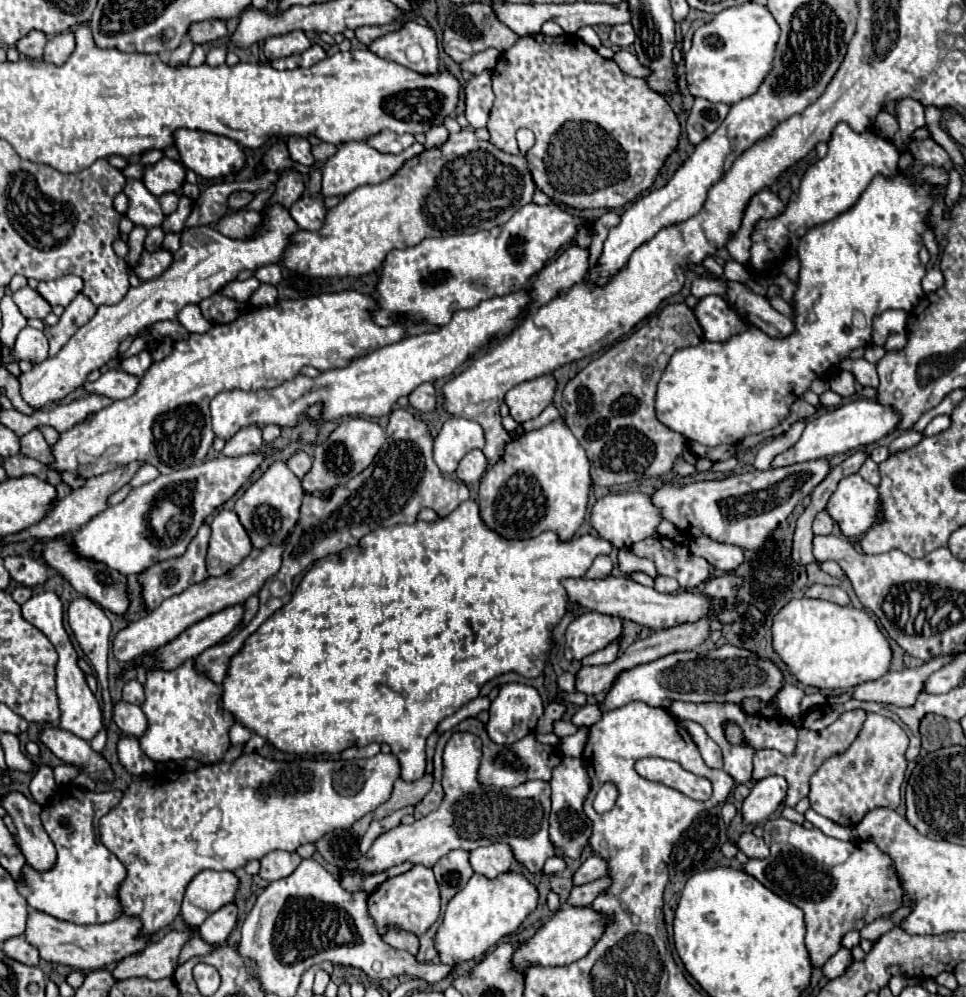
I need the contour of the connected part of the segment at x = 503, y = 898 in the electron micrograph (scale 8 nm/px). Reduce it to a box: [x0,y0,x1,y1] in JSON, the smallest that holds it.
[436,872,538,966]

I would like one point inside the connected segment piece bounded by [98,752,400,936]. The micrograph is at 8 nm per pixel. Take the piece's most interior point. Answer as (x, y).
(165, 829)

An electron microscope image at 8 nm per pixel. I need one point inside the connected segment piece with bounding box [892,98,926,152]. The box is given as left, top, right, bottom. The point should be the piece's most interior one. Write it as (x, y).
(910, 114)

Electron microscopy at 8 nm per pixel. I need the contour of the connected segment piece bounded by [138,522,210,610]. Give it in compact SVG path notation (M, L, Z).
M204 522L200 526L198 534L192 538L186 552L180 558L170 558L170 560L164 560L164 562L156 562L148 570L138 574L138 582L142 586L142 602L148 610L158 608L162 604L162 600L166 600L170 596L176 596L176 594L184 592L188 586L198 584L198 582L208 578L208 572L206 572L206 566L204 566L204 554L206 554L206 548L208 548L208 540L210 540L210 524Z

